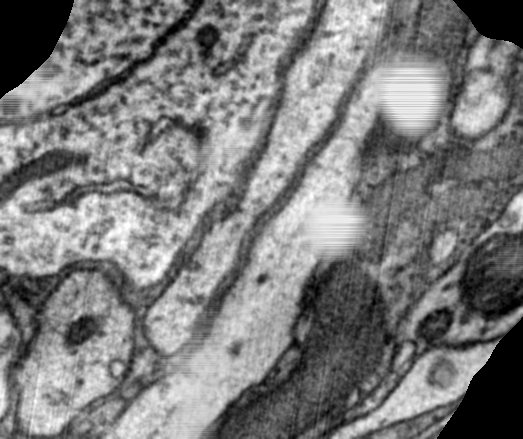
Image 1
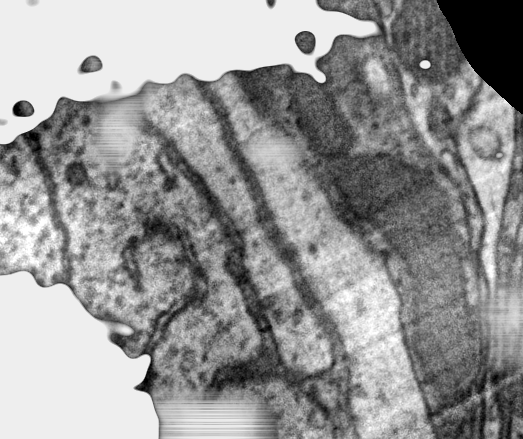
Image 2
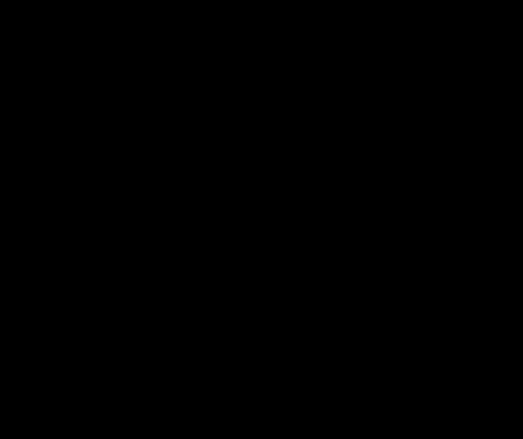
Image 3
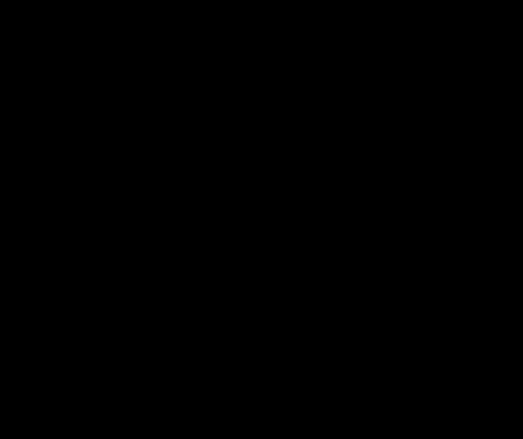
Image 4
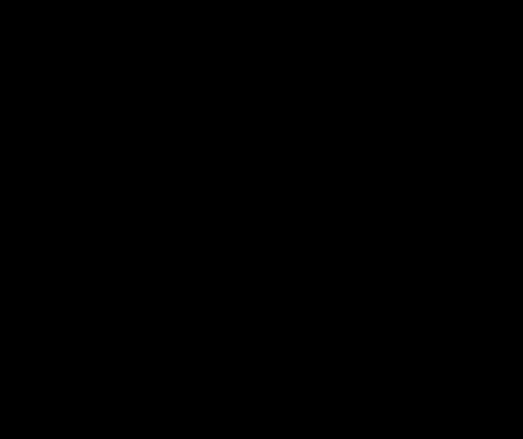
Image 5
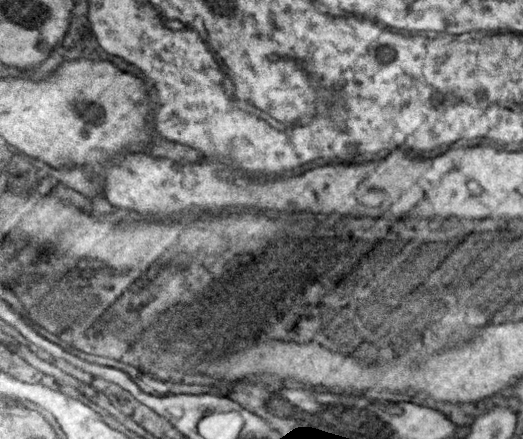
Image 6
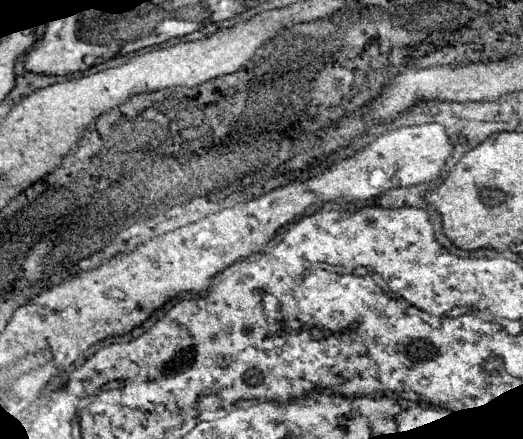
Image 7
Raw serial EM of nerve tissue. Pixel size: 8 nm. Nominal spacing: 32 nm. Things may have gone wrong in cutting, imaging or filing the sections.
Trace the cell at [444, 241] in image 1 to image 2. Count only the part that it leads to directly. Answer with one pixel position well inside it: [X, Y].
[378, 80]

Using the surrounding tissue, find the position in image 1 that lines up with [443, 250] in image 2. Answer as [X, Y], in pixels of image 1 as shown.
[327, 392]

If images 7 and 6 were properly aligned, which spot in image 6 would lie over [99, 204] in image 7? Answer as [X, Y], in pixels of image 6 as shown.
[451, 275]

